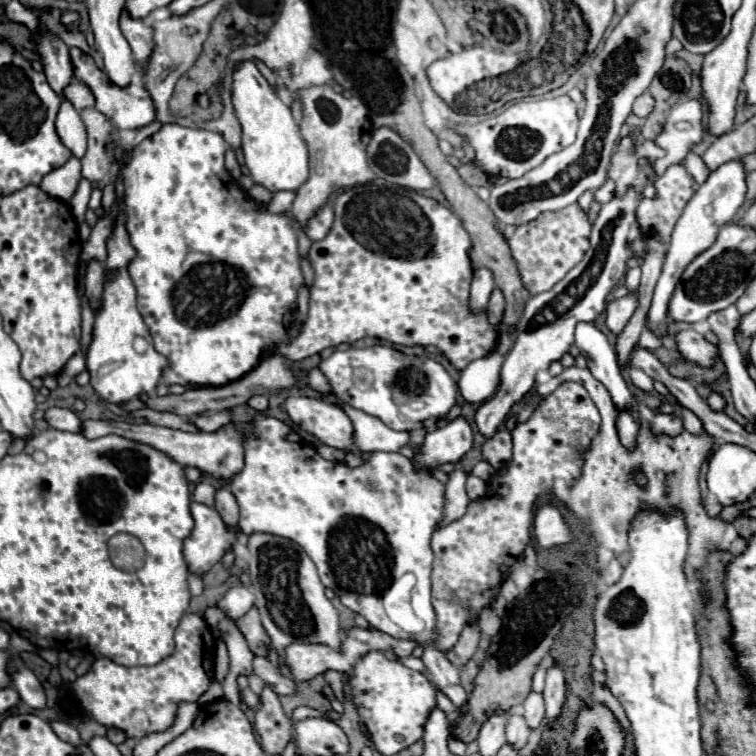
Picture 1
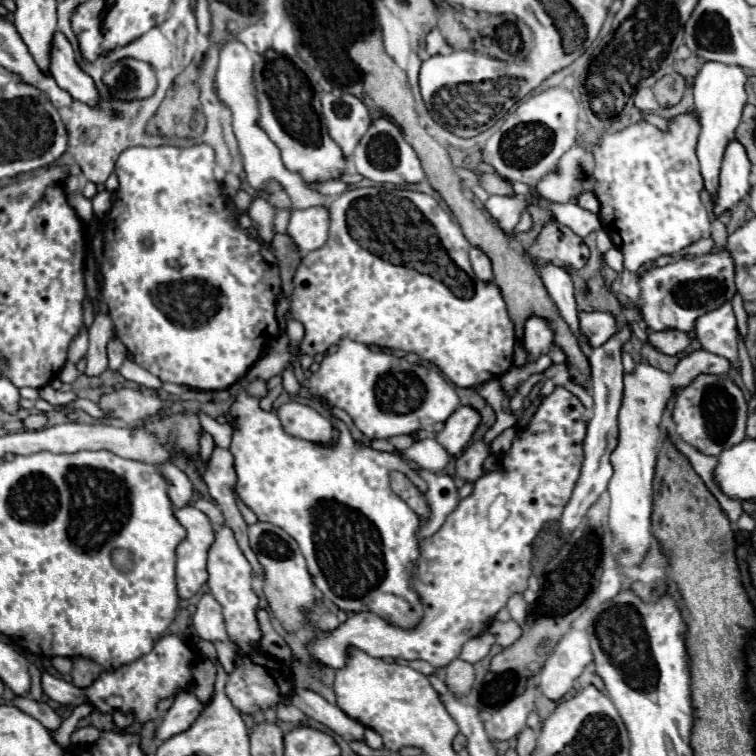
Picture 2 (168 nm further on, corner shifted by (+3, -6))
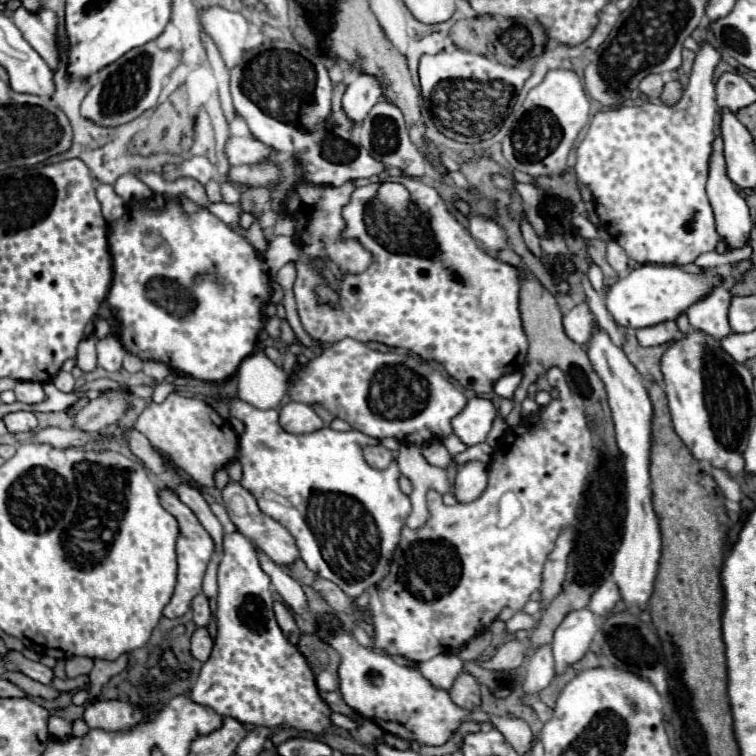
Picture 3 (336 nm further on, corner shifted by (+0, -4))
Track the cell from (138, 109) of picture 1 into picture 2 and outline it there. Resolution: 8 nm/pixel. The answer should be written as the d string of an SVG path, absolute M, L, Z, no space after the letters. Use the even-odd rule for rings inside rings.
M56 32L52 38L50 74L56 80L56 84L62 90L66 90L74 100L80 100L86 104L98 102L100 94L98 94L92 78L78 68L78 64L74 60L74 50L62 32Z

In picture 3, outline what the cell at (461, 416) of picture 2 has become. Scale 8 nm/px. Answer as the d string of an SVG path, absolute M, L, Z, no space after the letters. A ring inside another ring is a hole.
M471 398L467 402L467 406L451 420L453 426L453 434L459 436L459 440L467 446L485 442L489 430L491 430L491 422L497 416L497 410L493 408L493 404L485 398Z

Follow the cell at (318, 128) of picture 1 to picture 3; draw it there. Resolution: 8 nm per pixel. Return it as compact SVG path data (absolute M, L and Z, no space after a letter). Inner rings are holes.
M357 74L345 94L343 94L343 112L347 114L353 126L359 126L365 120L365 114L383 98L379 80L369 74Z

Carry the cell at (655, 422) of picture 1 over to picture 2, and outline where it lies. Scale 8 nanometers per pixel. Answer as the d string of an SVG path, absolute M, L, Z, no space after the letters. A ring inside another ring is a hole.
M700 374L676 392L676 404L672 420L676 424L676 434L680 440L700 450L702 454L718 456L722 450L740 444L746 438L746 418L748 400L744 390L730 376Z

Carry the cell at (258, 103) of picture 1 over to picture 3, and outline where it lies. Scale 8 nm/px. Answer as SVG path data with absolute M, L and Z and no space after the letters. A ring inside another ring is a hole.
M219 6L199 10L203 30L213 38L217 44L225 64L229 70L241 62L241 54L247 50L247 36L249 36L249 22L237 14L223 10Z

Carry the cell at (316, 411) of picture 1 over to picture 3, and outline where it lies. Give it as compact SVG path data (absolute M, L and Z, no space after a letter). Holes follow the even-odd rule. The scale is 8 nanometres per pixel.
M289 402L279 410L279 424L285 432L291 434L317 432L325 426L319 414L309 404L301 404L301 402Z

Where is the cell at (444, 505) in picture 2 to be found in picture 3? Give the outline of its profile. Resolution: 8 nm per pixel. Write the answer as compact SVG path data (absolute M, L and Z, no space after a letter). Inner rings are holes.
M401 444L397 464L403 476L407 476L413 484L411 504L413 510L407 518L407 526L411 530L421 528L429 520L429 506L427 506L427 490L437 490L439 494L451 492L451 482L447 480L447 472L435 466L429 466L425 460L419 460L419 446Z

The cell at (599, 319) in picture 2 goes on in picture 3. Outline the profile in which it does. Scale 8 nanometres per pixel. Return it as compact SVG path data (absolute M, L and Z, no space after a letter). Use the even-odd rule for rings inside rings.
M587 300L577 304L569 312L565 312L565 316L563 316L563 326L565 326L567 336L581 346L585 346L589 342L589 338L593 336L595 324L597 322L595 322L595 316L593 316Z

